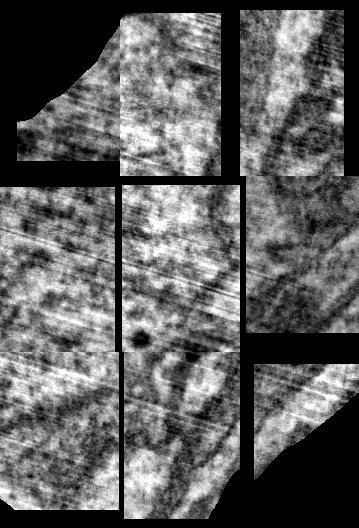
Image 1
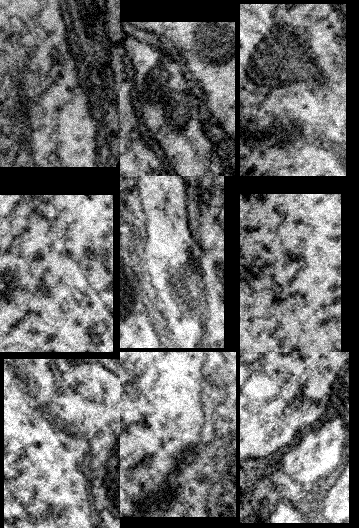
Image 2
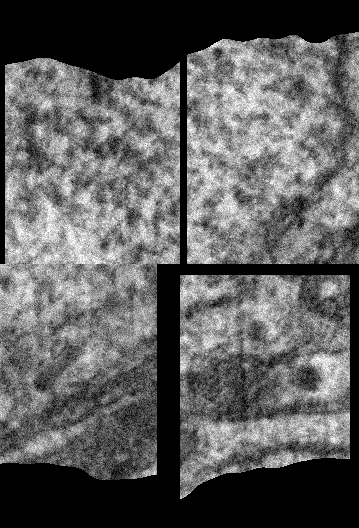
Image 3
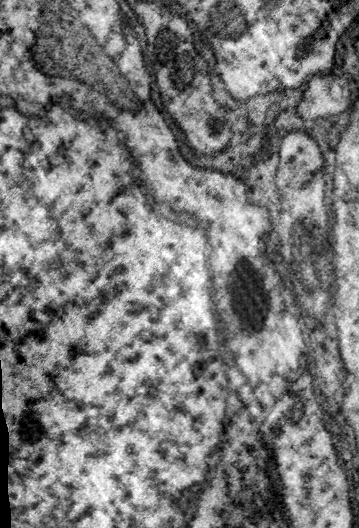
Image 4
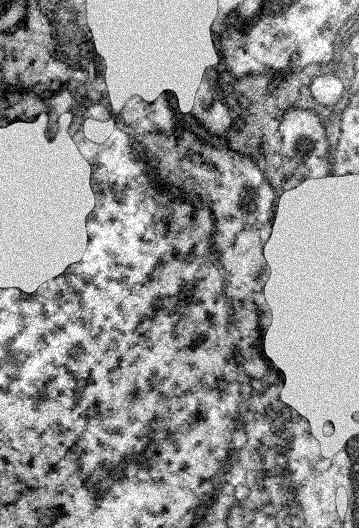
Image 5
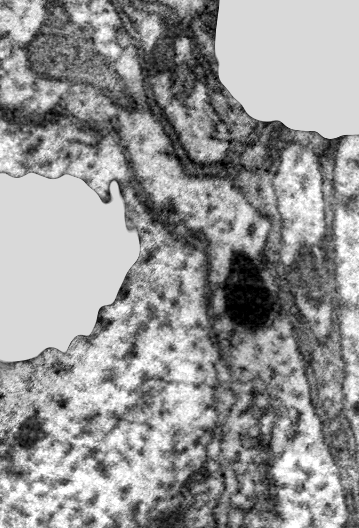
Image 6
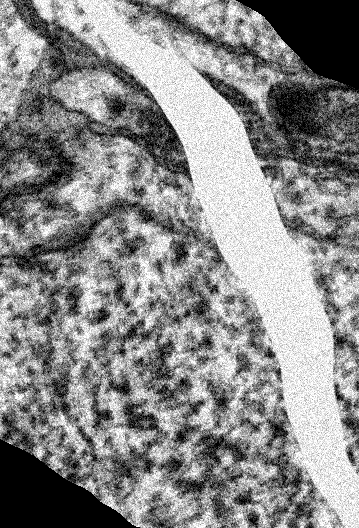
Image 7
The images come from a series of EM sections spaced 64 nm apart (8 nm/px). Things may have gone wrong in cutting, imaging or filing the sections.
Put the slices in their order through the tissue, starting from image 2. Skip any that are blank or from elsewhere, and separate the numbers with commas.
2, 6, 4, 1, 5, 3, 7

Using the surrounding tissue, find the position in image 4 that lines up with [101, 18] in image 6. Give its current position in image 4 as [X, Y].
[101, 18]

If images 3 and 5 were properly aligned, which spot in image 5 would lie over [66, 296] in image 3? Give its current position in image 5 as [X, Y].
[219, 362]

